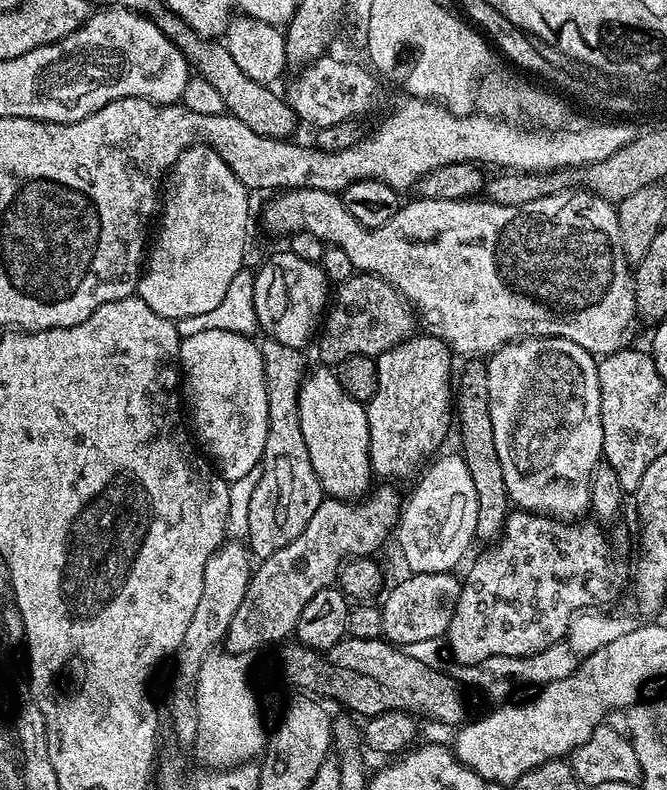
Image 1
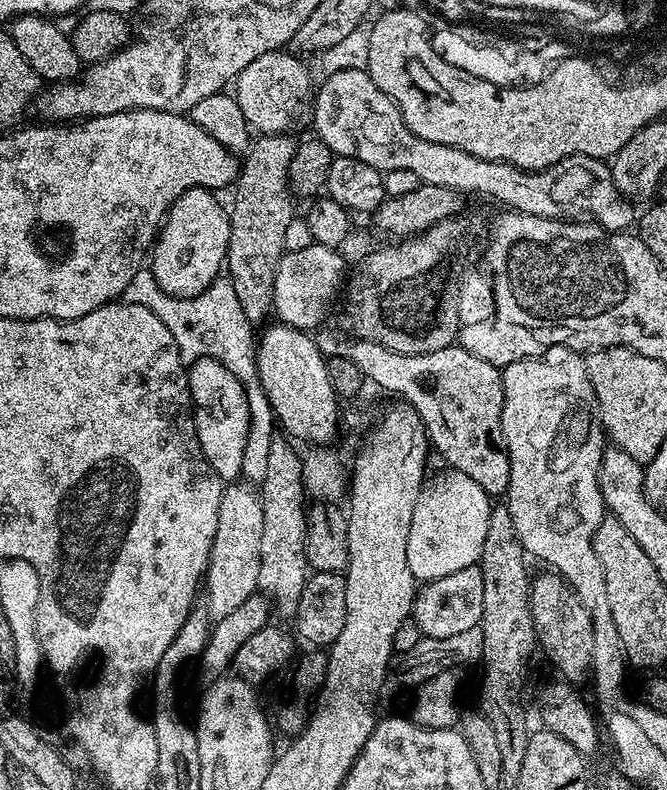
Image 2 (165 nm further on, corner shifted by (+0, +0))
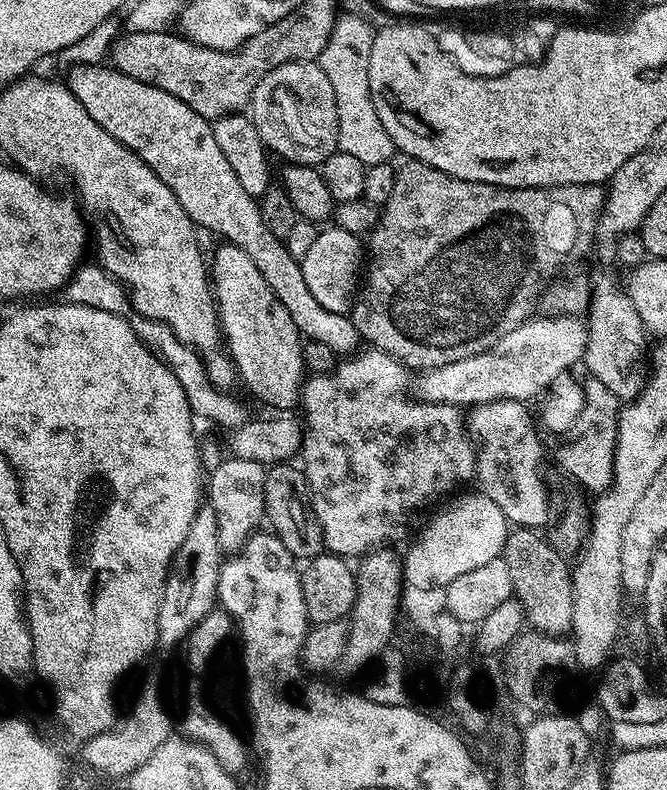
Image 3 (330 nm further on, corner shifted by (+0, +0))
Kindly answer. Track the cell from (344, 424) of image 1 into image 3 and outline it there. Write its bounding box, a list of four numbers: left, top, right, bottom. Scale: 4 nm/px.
[210,242,306,410]

